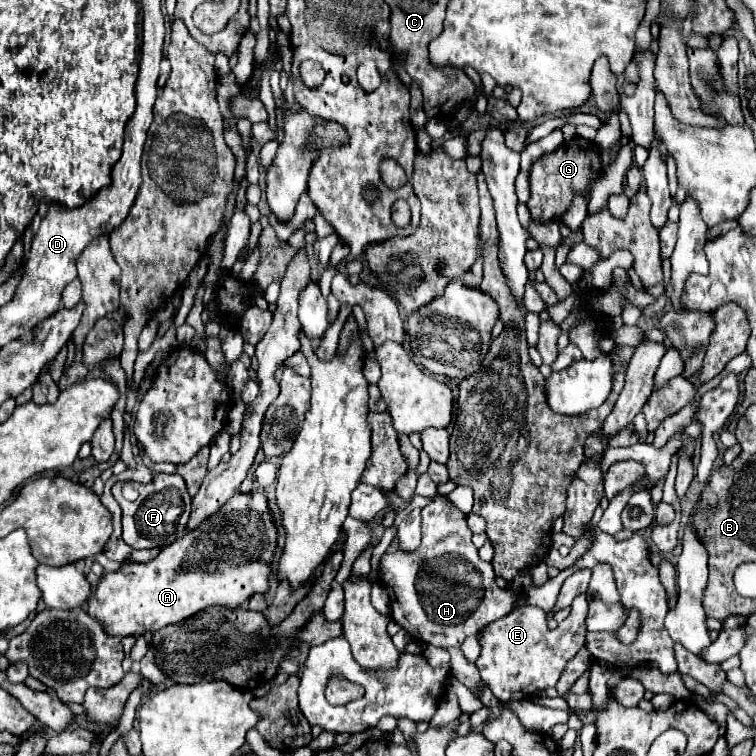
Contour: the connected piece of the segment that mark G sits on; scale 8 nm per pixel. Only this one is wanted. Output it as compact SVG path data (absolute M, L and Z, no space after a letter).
M579 136L573 142L563 144L555 152L549 152L537 158L535 164L531 166L531 176L529 176L531 198L527 202L527 208L533 220L543 222L543 224L553 222L555 218L561 218L569 210L577 194L591 198L593 186L601 180L601 170L603 170L603 162L601 162L601 154L597 146Z

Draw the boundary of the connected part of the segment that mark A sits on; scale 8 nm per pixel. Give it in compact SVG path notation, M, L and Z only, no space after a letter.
M265 492L235 494L197 530L165 546L155 560L103 574L87 600L87 614L97 618L107 636L125 638L179 624L209 606L237 608L253 594L267 592L275 546L277 528L271 520Z

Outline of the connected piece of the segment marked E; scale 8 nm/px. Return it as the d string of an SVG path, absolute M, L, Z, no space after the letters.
M579 594L571 604L571 614L551 630L540 608L527 606L495 620L481 636L481 656L475 662L483 684L501 704L523 700L557 684L565 664L585 646L587 596Z

